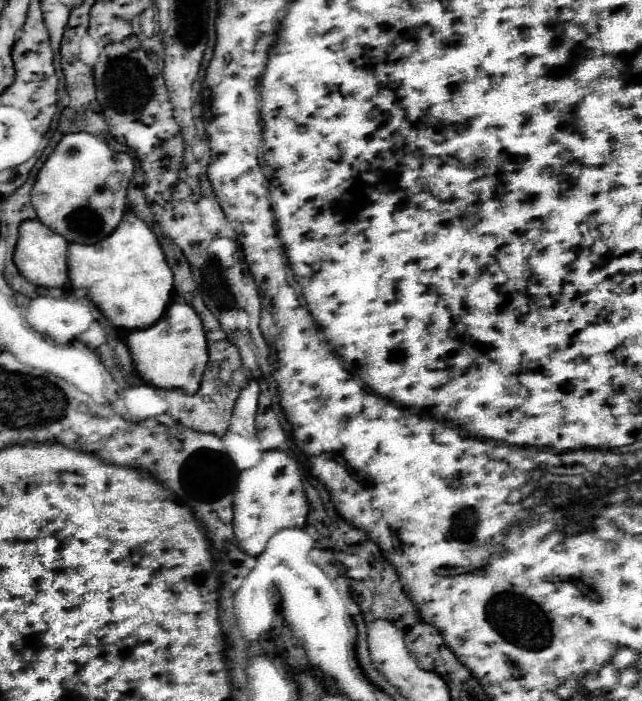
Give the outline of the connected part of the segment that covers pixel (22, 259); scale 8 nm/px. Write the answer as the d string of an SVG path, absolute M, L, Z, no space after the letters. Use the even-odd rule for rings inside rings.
M26 220L20 226L20 238L16 244L14 262L20 270L20 274L30 280L34 286L44 288L64 288L68 284L68 242L48 226L44 226L40 220Z

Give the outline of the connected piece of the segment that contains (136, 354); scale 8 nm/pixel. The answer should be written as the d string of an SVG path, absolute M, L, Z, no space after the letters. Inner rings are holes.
M172 302L166 314L146 330L134 330L126 338L130 356L140 378L156 388L182 390L186 394L196 394L202 382L202 374L208 364L208 342L202 322L192 306Z

